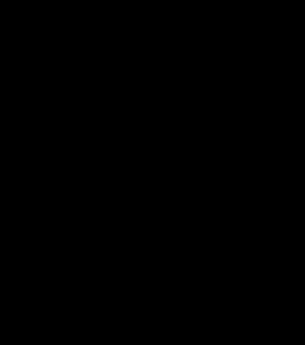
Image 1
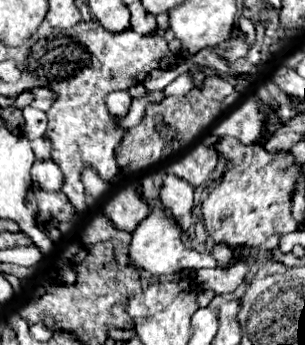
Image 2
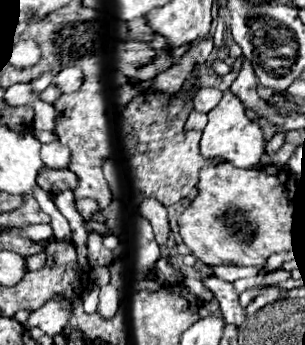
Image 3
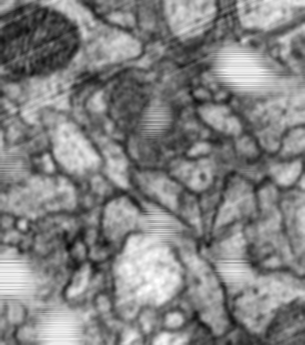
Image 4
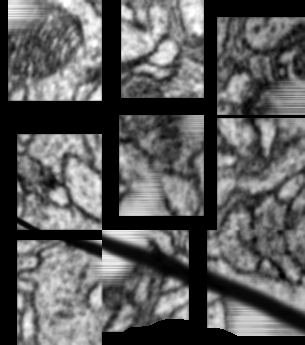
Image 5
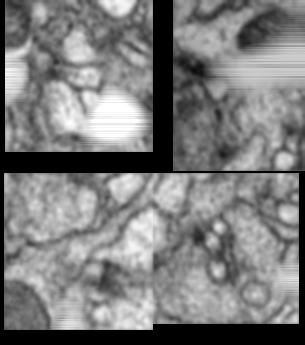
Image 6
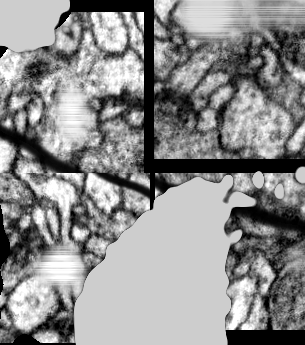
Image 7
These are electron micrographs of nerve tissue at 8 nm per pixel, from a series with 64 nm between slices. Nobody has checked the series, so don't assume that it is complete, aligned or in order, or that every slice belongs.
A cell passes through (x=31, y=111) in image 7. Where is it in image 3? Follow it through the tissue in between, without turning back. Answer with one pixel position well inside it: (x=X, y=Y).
(x=71, y=81)

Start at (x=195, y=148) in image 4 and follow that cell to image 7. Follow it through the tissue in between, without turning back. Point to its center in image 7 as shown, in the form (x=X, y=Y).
(x=250, y=120)

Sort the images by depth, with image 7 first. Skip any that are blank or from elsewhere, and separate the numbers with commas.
7, 3, 2, 6, 5, 4

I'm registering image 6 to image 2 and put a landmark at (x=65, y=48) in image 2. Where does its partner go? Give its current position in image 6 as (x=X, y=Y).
(x=264, y=31)

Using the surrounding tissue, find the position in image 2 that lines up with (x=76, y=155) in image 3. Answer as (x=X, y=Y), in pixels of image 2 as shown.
(x=68, y=176)

